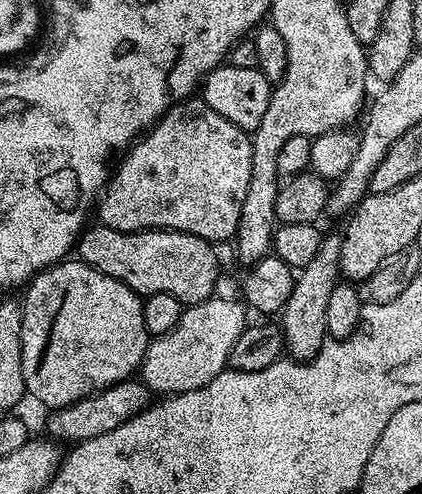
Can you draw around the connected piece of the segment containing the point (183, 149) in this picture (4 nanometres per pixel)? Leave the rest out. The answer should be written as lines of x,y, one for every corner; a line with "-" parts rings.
192,96
170,106
150,130
131,143
118,162
119,171
108,177
97,202
102,225
121,232
176,230
212,244
220,244
226,238
228,241
234,235
253,172
251,134
213,112
206,102

